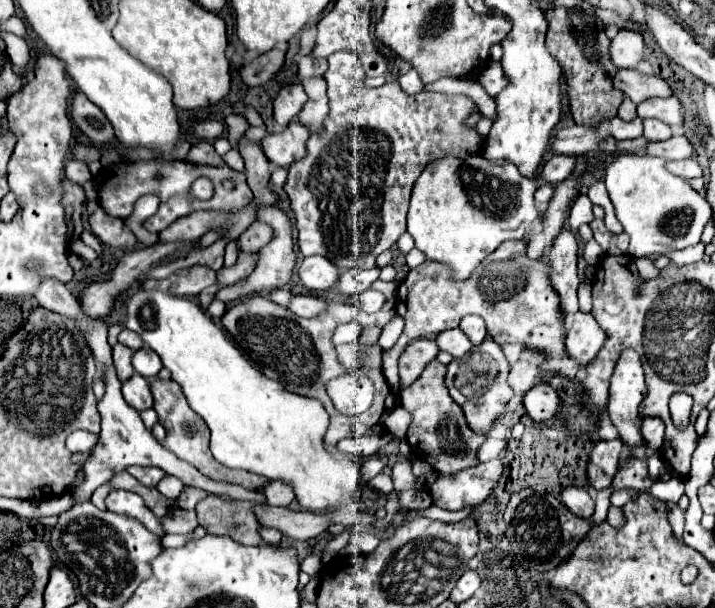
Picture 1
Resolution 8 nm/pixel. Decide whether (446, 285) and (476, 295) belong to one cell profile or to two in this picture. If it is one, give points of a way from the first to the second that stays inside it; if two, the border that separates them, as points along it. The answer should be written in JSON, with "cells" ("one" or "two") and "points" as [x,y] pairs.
{"cells":"one","points":[[465,288]]}

